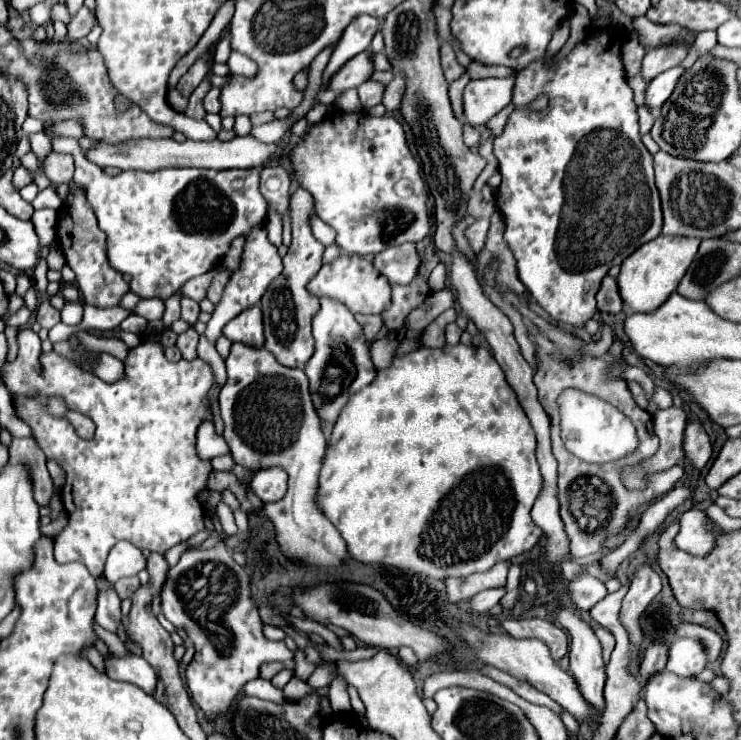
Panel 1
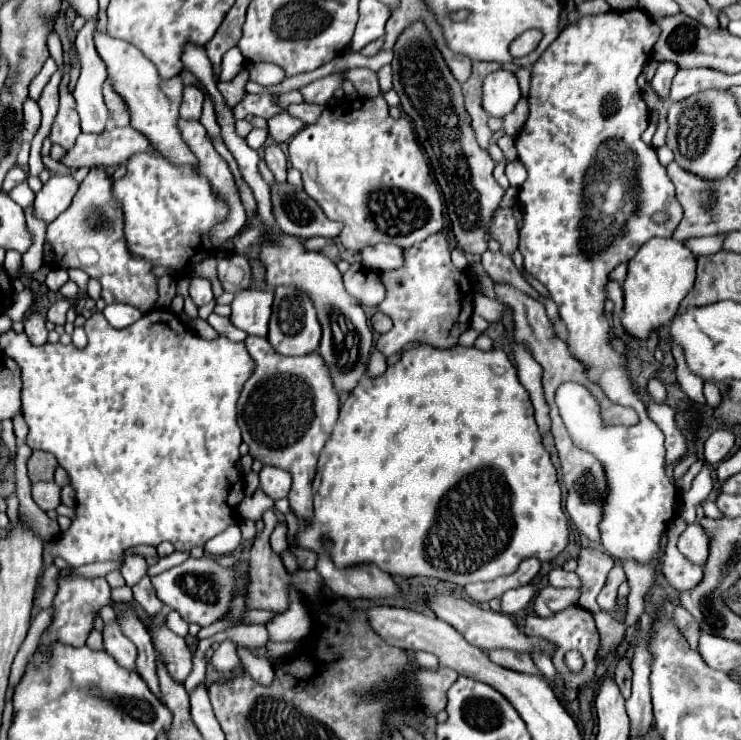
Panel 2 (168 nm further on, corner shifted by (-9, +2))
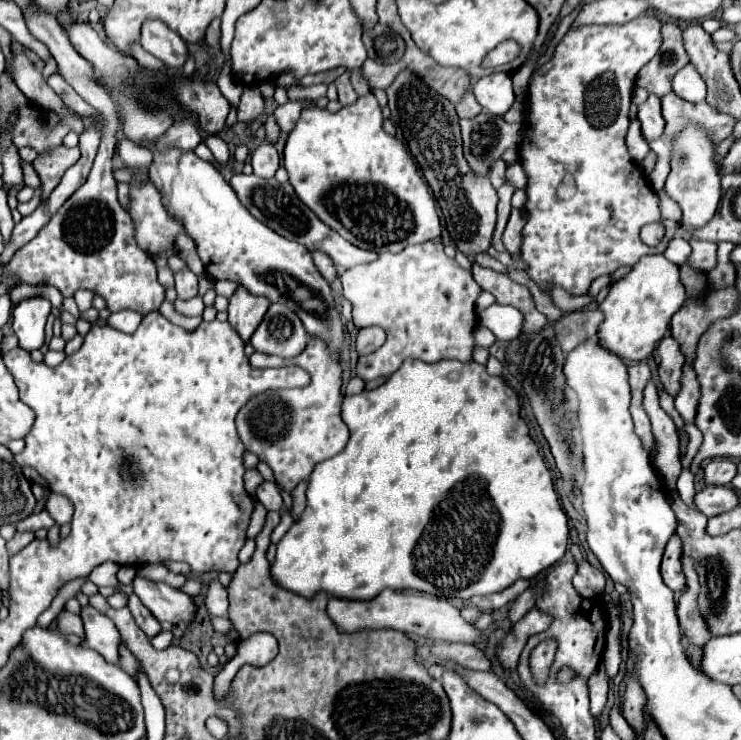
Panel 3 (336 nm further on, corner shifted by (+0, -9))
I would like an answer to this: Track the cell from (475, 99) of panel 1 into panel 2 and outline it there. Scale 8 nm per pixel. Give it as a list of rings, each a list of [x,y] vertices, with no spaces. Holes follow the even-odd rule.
[[[508,70],[492,72],[484,78],[482,86],[482,108],[494,116],[504,118],[510,114],[520,100],[520,88],[516,82],[516,76]]]

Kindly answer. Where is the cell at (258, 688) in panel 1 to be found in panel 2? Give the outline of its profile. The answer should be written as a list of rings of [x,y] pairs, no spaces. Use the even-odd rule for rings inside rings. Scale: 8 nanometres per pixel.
[[[244,650],[240,654],[242,654],[242,668],[252,676],[252,680],[268,686],[274,682],[274,668],[270,666],[270,660],[260,660]]]

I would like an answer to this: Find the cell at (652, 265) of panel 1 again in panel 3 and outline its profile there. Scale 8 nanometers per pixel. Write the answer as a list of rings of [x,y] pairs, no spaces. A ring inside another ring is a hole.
[[[665,255],[641,257],[631,271],[611,285],[609,295],[599,305],[603,311],[603,323],[599,325],[599,343],[623,361],[643,361],[655,349],[669,329],[671,315],[681,309],[687,293],[679,279],[679,267],[665,259]]]

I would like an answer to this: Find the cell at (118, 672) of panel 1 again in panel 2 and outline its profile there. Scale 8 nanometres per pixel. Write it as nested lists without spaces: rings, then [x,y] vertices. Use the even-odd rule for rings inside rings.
[[[110,622],[104,626],[104,650],[126,670],[134,670],[136,672],[136,646],[126,640],[126,636],[120,632],[120,628],[116,628],[116,622]]]

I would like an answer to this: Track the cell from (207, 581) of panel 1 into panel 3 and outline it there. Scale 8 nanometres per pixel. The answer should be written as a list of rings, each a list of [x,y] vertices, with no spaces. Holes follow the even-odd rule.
[[[139,575],[133,577],[131,585],[133,585],[133,593],[141,599],[141,603],[153,613],[157,621],[181,625],[193,619],[195,605],[189,595],[165,583],[155,583]]]

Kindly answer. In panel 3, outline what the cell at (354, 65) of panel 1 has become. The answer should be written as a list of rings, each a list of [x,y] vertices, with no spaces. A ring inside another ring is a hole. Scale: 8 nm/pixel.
[[[289,101],[289,103],[275,109],[273,115],[275,115],[275,121],[277,121],[281,133],[287,135],[295,127],[295,123],[305,107],[307,107],[307,101]]]

